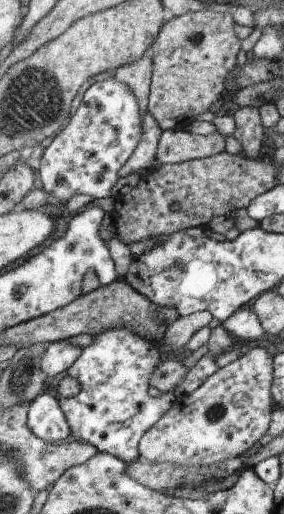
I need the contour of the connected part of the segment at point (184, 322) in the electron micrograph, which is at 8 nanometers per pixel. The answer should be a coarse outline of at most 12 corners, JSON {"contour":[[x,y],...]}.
{"contour":[[199,311],[179,318],[166,330],[164,345],[180,352],[213,315]]}

